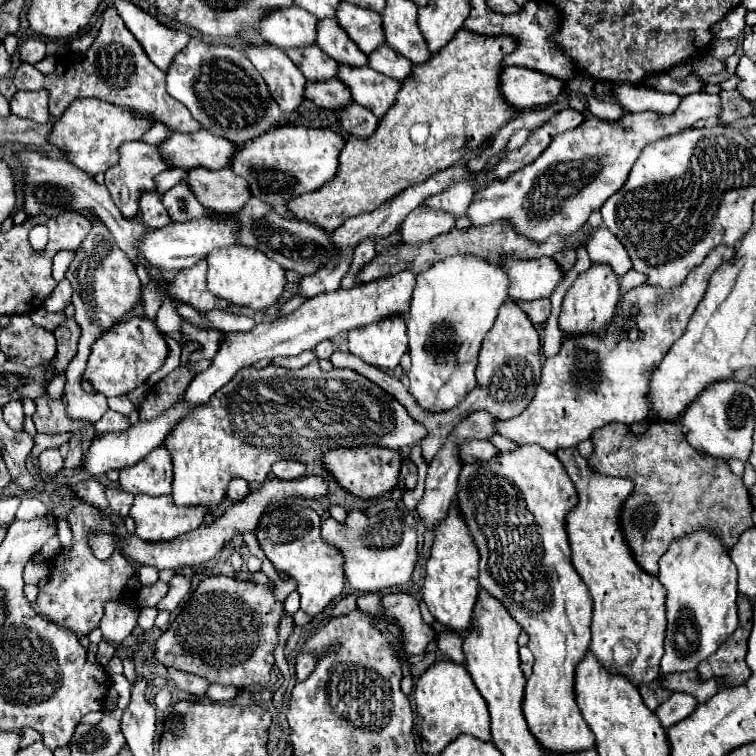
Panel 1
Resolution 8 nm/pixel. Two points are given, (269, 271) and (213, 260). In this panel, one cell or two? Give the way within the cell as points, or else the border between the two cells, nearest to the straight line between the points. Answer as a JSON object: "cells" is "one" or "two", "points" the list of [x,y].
{"cells":"one","points":[[271,278]]}

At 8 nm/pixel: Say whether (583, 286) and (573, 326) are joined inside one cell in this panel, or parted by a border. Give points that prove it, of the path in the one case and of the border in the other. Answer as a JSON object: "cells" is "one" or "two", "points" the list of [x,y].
{"cells":"one","points":[[570,299]]}

